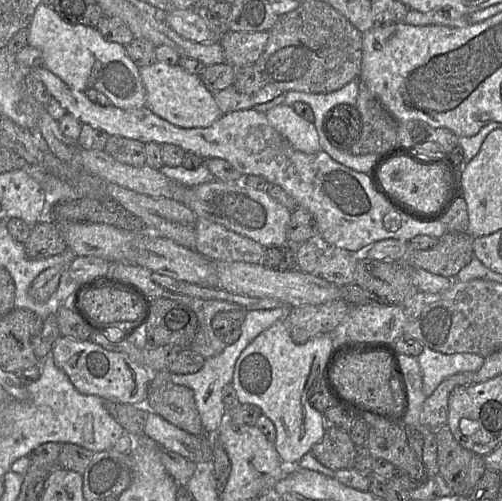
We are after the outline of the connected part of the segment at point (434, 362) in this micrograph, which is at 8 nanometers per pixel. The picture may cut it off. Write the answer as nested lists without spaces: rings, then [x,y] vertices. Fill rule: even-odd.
[[[424,346],[417,356],[422,371],[422,391],[430,396],[447,377],[465,371],[476,371],[484,363],[484,357],[475,353],[446,354]]]

